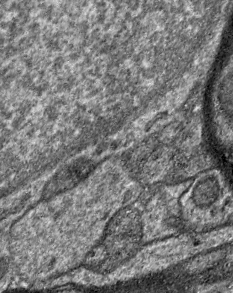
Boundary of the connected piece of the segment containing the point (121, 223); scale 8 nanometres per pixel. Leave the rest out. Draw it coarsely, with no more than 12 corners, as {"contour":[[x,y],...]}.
{"contour":[[139,205],[119,210],[101,243],[117,265],[140,248]]}

